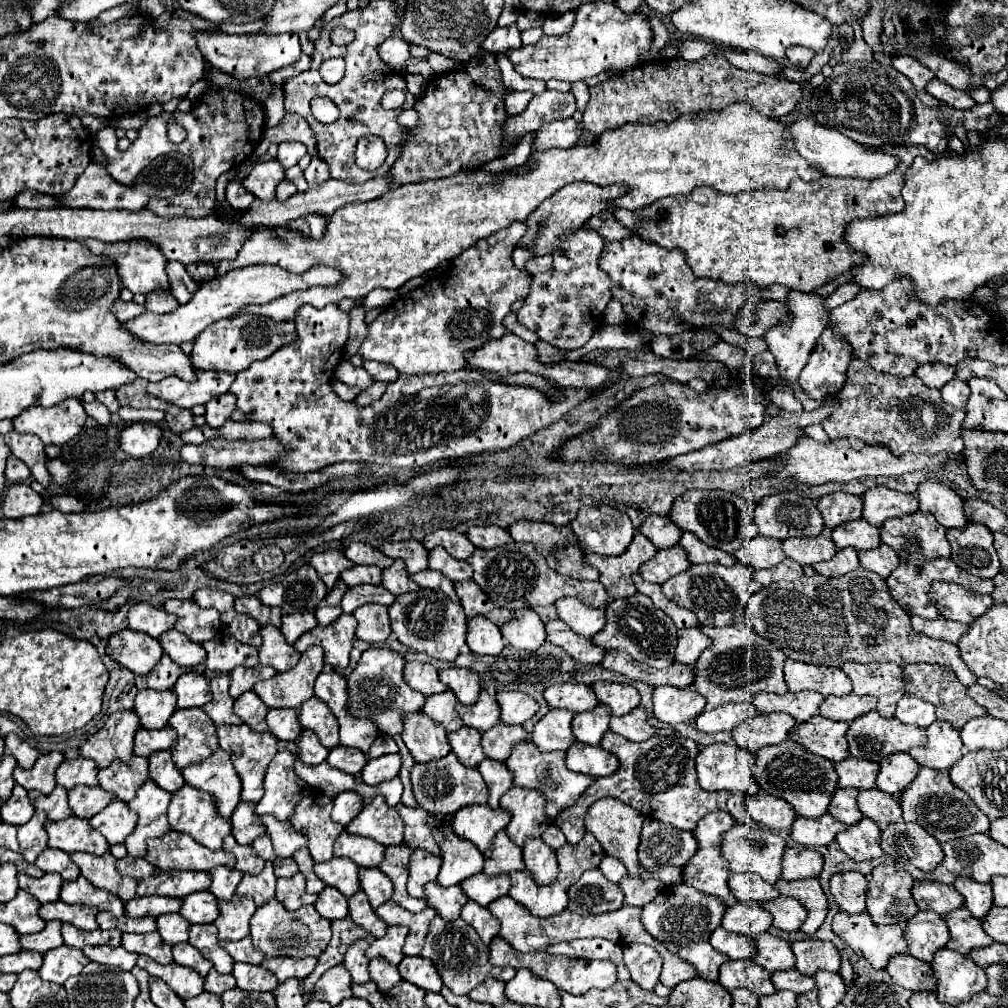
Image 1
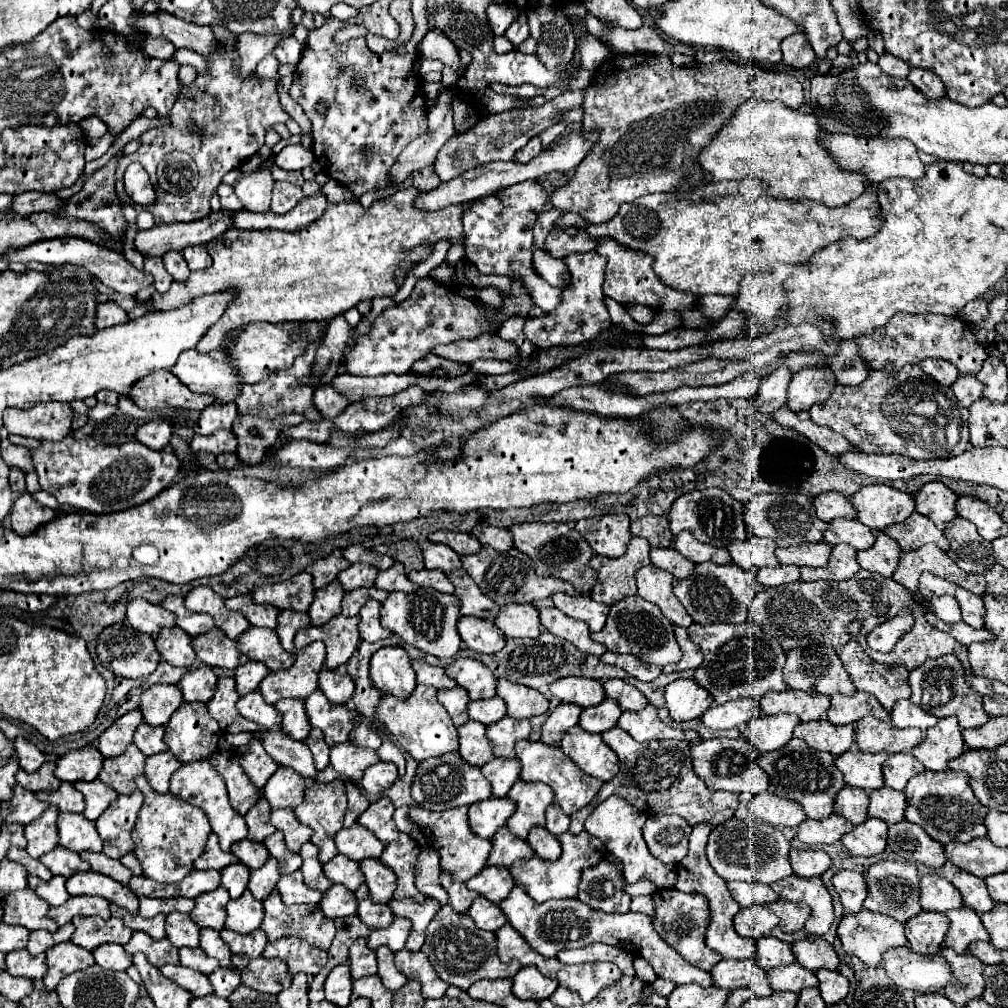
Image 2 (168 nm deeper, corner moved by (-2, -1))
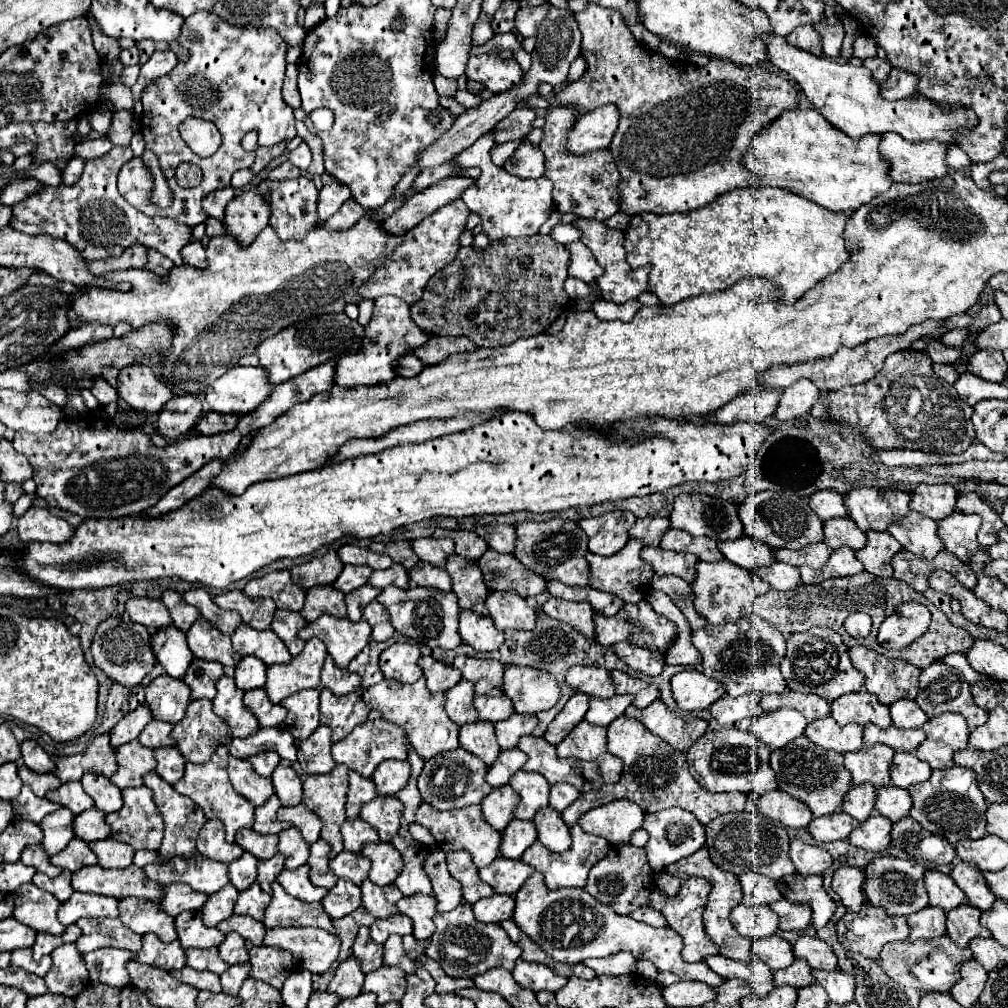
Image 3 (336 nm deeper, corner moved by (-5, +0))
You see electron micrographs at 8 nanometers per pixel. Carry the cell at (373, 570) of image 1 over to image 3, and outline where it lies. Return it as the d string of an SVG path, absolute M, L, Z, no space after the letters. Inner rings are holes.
M345 566L343 572L339 574L339 578L333 582L333 588L341 590L343 594L367 584L369 576L371 576L371 568L365 568L365 566Z

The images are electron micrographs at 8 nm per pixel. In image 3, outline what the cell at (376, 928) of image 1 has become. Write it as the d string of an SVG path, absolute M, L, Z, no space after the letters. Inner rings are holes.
M369 878L361 884L363 890L363 906L375 916L375 918L387 918L397 912L397 900L403 898L401 890L395 884L377 886Z

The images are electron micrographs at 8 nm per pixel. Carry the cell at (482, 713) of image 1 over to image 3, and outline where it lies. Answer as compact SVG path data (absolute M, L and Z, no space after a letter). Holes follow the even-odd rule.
M499 694L499 696L475 696L473 706L479 712L481 720L489 720L489 722L501 722L505 718L509 718L515 710L513 710L513 702L509 696Z

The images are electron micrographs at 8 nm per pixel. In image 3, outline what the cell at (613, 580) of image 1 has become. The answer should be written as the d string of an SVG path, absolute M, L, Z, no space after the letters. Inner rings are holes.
M629 540L613 556L599 556L599 554L587 552L585 560L589 562L589 568L591 568L589 586L593 586L597 590L619 594L619 596L623 596L625 602L641 602L641 600L645 600L645 596L651 592L649 586L651 586L653 570L649 568L649 564L645 564L645 560L641 560L641 548L643 548L643 544L639 540Z

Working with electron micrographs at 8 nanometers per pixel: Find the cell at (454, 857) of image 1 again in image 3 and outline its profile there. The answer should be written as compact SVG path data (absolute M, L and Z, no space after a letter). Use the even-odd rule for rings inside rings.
M423 802L417 808L417 816L415 816L417 824L425 826L437 840L437 844L441 844L443 852L451 852L451 850L467 850L473 856L473 862L477 868L491 864L497 856L499 856L499 846L501 846L501 832L493 830L487 820L481 814L479 806L469 806L469 808L461 808L461 810L449 810L449 812L437 812L431 808L431 804Z

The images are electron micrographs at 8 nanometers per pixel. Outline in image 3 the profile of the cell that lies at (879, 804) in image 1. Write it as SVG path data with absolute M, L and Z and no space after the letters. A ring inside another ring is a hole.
M893 784L877 788L877 804L875 804L875 808L885 818L897 822L903 816L909 816L911 806L913 806L913 802L911 802L911 796L909 796L907 790L899 788L899 786L893 786Z

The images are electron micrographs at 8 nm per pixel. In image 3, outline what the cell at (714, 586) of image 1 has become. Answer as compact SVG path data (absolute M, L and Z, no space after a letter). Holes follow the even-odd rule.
M727 560L721 562L697 562L695 564L697 578L693 582L695 592L695 604L701 616L705 616L711 624L727 624L733 620L739 620L745 614L745 608L749 602L769 590L769 586L753 576L749 570L739 568Z

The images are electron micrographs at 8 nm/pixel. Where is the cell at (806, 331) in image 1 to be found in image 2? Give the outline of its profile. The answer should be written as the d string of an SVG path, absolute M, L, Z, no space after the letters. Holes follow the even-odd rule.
M782 363L770 373L770 377L764 377L760 383L760 391L754 397L754 407L760 409L760 413L772 413L774 409L786 405L786 393L792 375L794 373Z

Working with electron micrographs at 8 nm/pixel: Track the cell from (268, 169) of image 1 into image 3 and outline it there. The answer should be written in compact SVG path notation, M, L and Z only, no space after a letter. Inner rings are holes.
M257 188L245 190L227 204L221 224L229 238L247 248L269 224L269 204L257 196Z

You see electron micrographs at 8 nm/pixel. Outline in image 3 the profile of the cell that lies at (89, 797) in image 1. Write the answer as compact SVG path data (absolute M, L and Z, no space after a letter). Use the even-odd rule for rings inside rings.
M87 772L81 778L81 784L85 788L85 792L95 800L95 806L99 810L103 810L105 814L109 812L117 812L123 804L121 800L121 790L109 782L109 778L105 776L97 776L93 772Z

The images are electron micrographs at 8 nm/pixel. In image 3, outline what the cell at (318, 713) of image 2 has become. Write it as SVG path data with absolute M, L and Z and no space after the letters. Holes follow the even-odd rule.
M327 688L321 690L321 724L333 730L333 742L343 740L355 726L367 720L369 708L359 694L337 696Z

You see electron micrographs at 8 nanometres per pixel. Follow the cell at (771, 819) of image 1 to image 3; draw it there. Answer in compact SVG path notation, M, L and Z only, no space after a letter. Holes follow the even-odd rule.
M773 790L769 794L763 794L759 798L759 808L761 808L761 814L791 828L807 828L809 822L813 820L809 806L789 796L783 790Z

